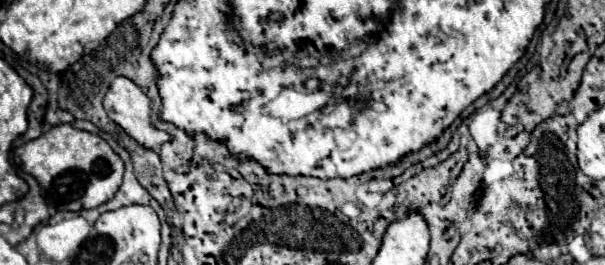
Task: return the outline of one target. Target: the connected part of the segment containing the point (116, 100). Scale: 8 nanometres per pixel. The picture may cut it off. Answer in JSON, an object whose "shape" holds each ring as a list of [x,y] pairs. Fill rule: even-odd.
{"shape":[[[116,77],[104,97],[104,109],[108,117],[120,125],[130,137],[152,151],[160,151],[160,145],[172,141],[166,131],[152,125],[150,99],[146,93],[126,77]]]}

